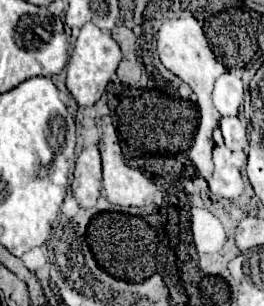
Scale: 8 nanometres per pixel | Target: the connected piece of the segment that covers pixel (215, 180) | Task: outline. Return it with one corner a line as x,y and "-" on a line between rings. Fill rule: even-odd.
216,146
214,150
214,174
210,178
210,190
222,198
238,198
244,192
244,180
240,170
230,162
230,152

